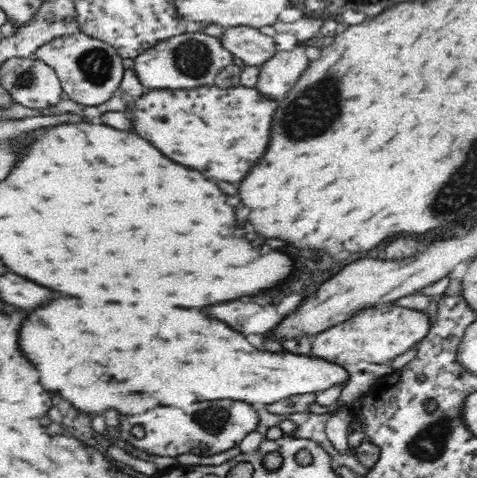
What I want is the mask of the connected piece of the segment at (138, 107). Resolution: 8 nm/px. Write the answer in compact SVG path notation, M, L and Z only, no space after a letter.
M217 85L192 88L190 90L147 91L134 98L127 113L136 124L136 132L146 136L162 154L178 160L180 164L190 164L206 176L220 182L242 182L250 170L262 160L270 146L272 136L272 112L276 112L278 101L263 95L256 87L220 88Z

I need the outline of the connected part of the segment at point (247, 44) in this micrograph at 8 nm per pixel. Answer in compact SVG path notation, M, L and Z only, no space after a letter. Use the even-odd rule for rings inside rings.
M251 26L225 28L219 43L248 67L260 67L277 53L274 38Z

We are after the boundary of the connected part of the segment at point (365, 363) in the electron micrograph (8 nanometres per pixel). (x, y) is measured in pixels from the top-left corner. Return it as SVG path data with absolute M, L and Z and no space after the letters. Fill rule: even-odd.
M383 304L359 311L349 320L314 335L312 342L314 348L311 350L314 356L330 356L330 360L342 360L342 364L346 364L346 369L350 372L350 380L338 397L336 408L329 416L342 412L344 406L360 400L378 378L392 374L394 359L406 354L418 342L424 340L431 330L430 324L432 322L426 312Z

